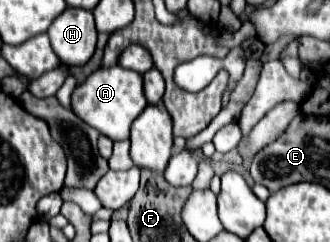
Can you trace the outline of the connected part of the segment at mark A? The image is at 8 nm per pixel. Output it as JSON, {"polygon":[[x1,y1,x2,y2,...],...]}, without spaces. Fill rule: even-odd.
{"polygon":[[120,65,94,71,82,85,76,87,72,95,72,111,112,141,130,139,130,125,146,109,146,105,148,101,144,97,142,75,136,71,128,71]]}

